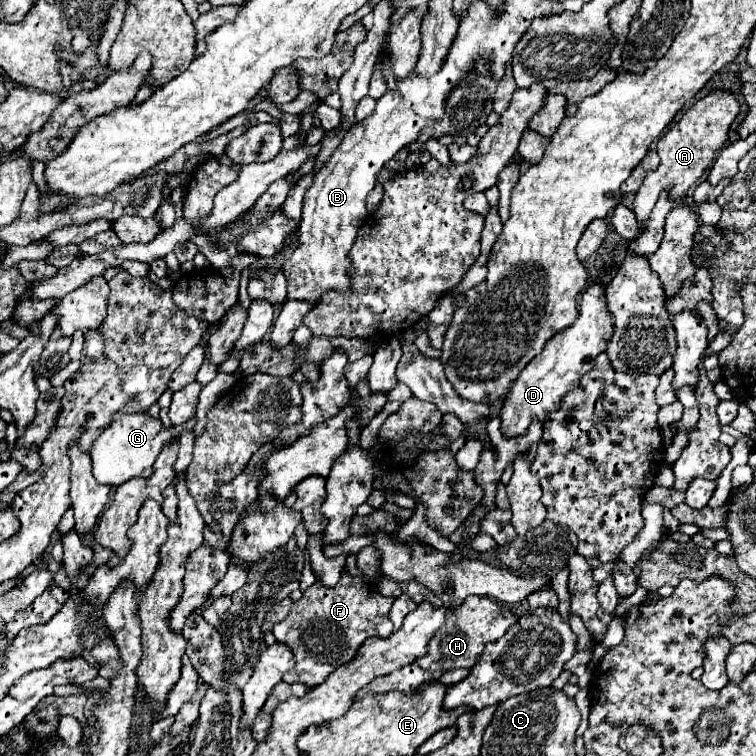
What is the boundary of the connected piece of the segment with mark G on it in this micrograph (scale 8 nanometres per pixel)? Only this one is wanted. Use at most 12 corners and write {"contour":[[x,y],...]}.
{"contour":[[118,413],[92,443],[92,473],[116,487],[150,477],[162,445],[192,430]]}

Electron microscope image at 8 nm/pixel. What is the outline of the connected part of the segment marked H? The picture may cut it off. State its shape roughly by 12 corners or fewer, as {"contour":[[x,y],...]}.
{"contour":[[470,597],[430,639],[422,669],[470,669],[518,617]]}

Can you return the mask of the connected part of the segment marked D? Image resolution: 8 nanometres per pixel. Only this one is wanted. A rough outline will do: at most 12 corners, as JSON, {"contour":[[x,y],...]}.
{"contour":[[604,287],[522,369],[500,409],[502,437],[560,407],[612,337]]}

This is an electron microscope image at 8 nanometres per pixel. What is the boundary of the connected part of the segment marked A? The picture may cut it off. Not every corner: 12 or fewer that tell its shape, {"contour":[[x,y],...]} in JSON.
{"contour":[[712,91],[658,139],[660,165],[634,209],[646,231],[658,195],[682,199],[726,145],[740,105]]}

